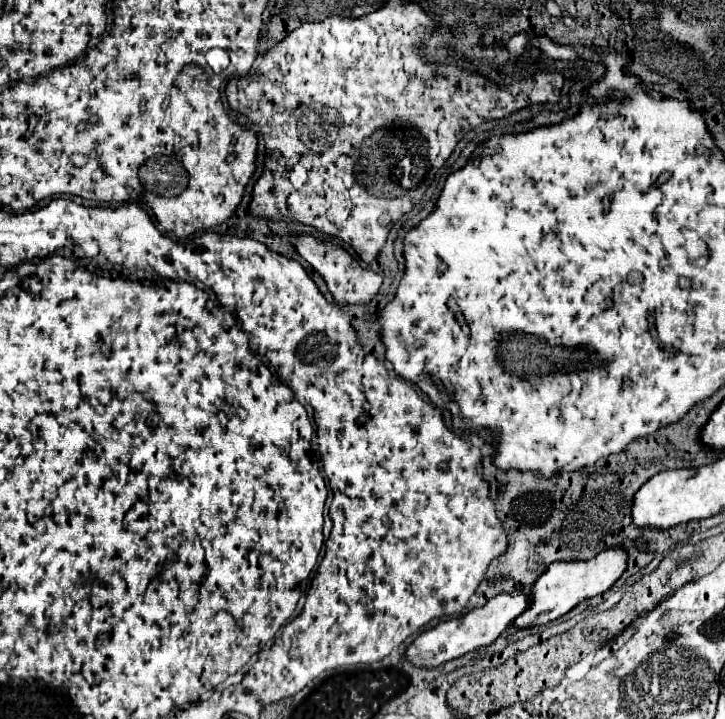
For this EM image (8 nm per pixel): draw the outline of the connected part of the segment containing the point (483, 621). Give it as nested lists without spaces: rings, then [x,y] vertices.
[[[513,589],[509,593],[497,595],[493,599],[489,599],[483,607],[471,609],[469,613],[461,615],[459,619],[449,619],[449,621],[441,621],[437,627],[421,633],[409,647],[405,659],[411,661],[415,667],[437,667],[445,661],[451,661],[455,657],[461,657],[469,651],[475,651],[479,647],[487,647],[491,645],[503,631],[507,625],[511,625],[527,607],[529,607],[529,589]]]

